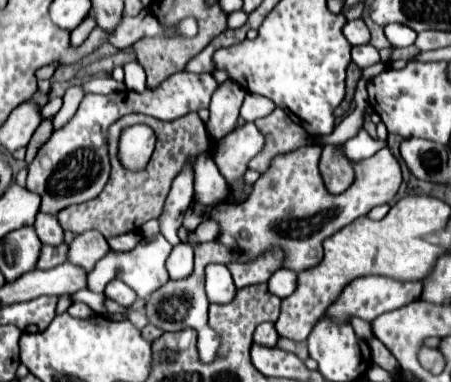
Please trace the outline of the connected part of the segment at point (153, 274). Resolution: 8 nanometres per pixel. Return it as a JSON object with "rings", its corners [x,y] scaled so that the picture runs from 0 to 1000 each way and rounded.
{"rings":[[[357,613],[344,618],[339,628],[313,628],[290,660],[242,660],[215,686],[206,712],[193,723],[193,754],[202,764],[224,770],[246,733],[268,733],[286,754],[295,754],[308,780],[326,780],[375,733],[366,707],[366,681],[375,665],[379,665],[379,639]]]}

